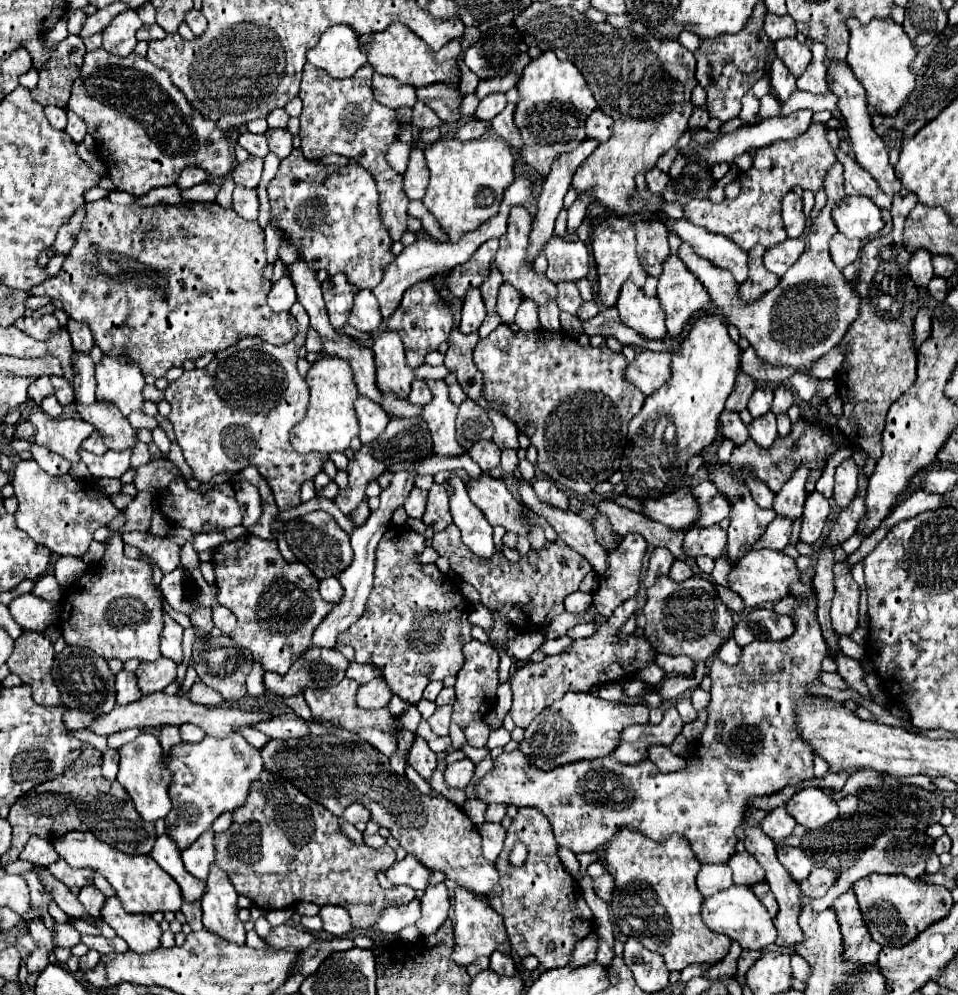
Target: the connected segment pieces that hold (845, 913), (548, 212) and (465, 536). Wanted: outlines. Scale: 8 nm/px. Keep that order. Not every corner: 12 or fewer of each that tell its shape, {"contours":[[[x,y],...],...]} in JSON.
{"contours":[[[855,892],[833,902],[845,958],[875,964],[883,946],[871,938]],[[583,140],[557,156],[543,182],[531,230],[531,262],[551,238],[579,164],[597,148]],[[459,476],[449,498],[463,544],[479,558],[491,558],[493,526],[479,514]]]}

